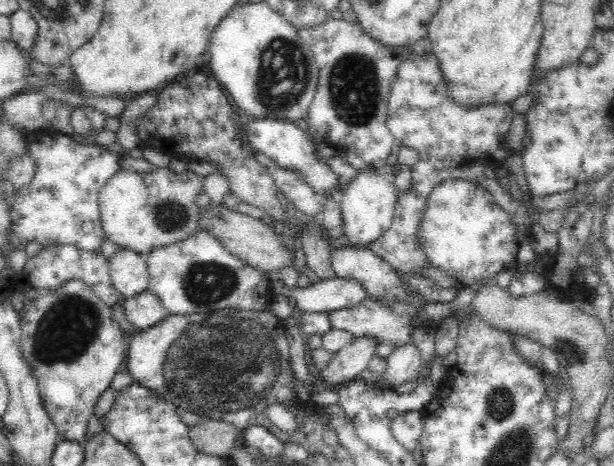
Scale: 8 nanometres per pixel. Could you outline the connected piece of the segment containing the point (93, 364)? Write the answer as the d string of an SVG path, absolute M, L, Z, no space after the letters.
M67 280L56 290L33 294L32 304L24 307L20 322L23 358L37 378L43 405L56 425L59 439L81 443L97 400L109 387L126 356L123 329L114 320L112 306L106 304L83 280Z

